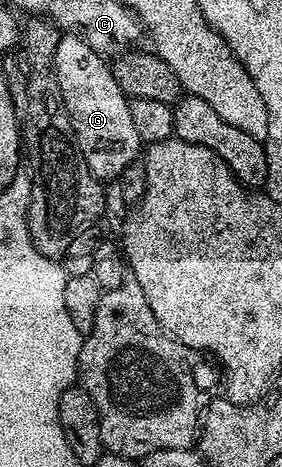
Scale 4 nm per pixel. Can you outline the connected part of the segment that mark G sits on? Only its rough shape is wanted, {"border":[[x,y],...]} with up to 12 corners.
{"border":[[62,34],[55,73],[91,173],[116,180],[143,144],[106,56]]}

